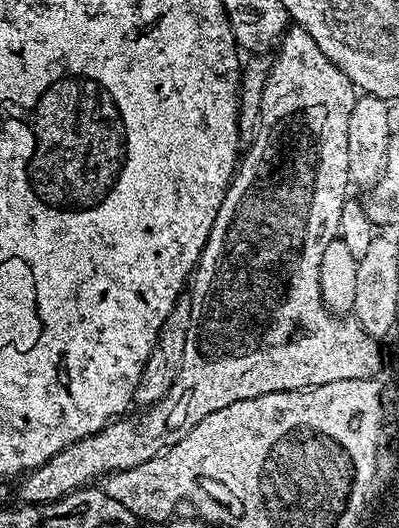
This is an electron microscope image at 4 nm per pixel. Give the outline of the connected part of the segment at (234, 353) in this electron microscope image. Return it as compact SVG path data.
M296 25L290 26L279 40L276 48L276 57L272 60L269 69L269 80L263 91L261 102L261 124L257 127L257 134L252 136L249 152L240 156L237 170L233 172L233 180L229 182L227 193L223 197L223 205L219 205L219 213L211 225L211 233L205 242L203 253L197 262L197 269L191 276L191 290L187 298L191 305L191 329L187 329L187 346L183 348L183 365L179 369L179 377L175 377L175 385L171 385L171 393L163 397L153 407L144 408L141 415L126 414L108 423L103 429L99 429L94 435L83 437L72 443L67 449L55 453L55 457L28 472L20 480L21 488L17 493L22 504L27 503L53 503L72 491L79 491L90 486L92 481L100 480L103 475L111 475L114 471L123 469L135 469L135 465L143 465L143 461L151 461L151 457L161 455L168 447L173 447L203 417L216 413L218 409L227 409L227 405L235 405L235 401L247 401L255 397L263 397L263 393L279 393L280 391L301 391L304 387L318 387L327 385L327 381L337 381L337 317L334 317L329 308L321 299L319 267L322 264L323 253L326 252L327 243L338 238L337 226L341 210L347 198L345 190L351 187L347 161L347 123L350 120L352 107L355 105L358 92L352 78L344 75L342 68L332 63L326 54L319 49L319 45L311 39L311 34L305 32Z

